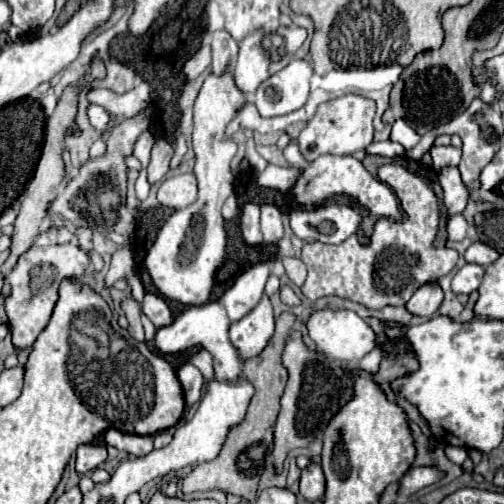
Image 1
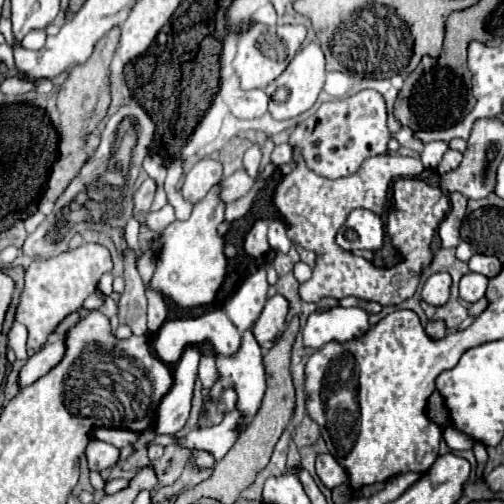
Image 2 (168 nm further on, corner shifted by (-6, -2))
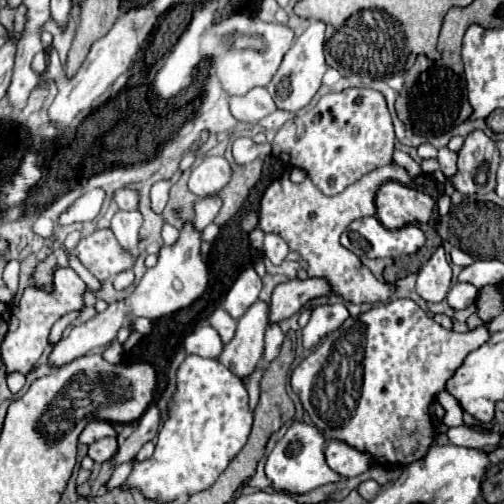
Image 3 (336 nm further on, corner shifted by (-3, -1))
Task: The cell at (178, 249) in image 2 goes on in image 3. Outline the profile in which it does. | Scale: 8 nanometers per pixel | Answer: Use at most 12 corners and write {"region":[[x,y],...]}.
{"region":[[185,221],[121,303],[53,345],[57,369],[109,345],[137,317],[189,307],[209,283],[201,231]]}

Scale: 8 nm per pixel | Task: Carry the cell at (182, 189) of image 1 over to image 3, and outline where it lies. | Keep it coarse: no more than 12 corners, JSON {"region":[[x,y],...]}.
{"region":[[205,157],[189,175],[197,197],[219,193],[231,179],[225,157]]}

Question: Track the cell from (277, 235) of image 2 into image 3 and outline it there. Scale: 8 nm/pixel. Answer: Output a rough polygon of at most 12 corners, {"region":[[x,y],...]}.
{"region":[[267,233],[263,243],[265,257],[279,265],[289,247],[279,235]]}

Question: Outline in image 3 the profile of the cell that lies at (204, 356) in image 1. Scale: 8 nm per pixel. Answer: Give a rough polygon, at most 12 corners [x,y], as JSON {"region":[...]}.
{"region":[[187,355],[155,453],[123,487],[211,487],[249,437],[243,381]]}

